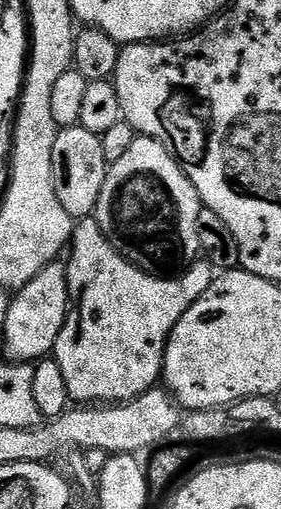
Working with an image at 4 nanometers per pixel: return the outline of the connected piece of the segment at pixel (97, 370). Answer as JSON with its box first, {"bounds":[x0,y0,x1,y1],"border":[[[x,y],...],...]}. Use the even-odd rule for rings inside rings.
{"bounds":[53,217,213,405],"border":[[[93,217],[78,220],[75,231],[71,234],[69,250],[65,255],[65,266],[67,269],[67,289],[69,293],[70,306],[67,309],[67,320],[61,329],[61,337],[57,337],[57,345],[53,357],[57,365],[61,365],[61,374],[65,377],[65,389],[69,389],[71,403],[75,405],[110,405],[112,403],[128,403],[130,399],[136,399],[152,390],[160,382],[163,372],[163,350],[167,347],[167,339],[175,327],[177,321],[191,308],[195,302],[209,289],[213,278],[213,268],[206,261],[196,261],[186,271],[176,274],[174,277],[153,275],[149,271],[143,271],[140,267],[132,265],[120,251],[113,249],[113,245],[101,233],[101,227],[97,225]]]}

